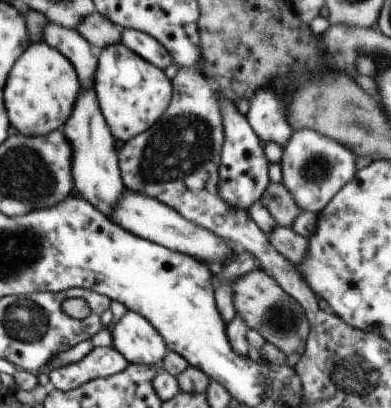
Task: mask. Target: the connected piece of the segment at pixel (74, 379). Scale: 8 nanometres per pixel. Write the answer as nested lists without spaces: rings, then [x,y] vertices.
[[[96,347],[76,363],[60,369],[46,370],[50,388],[62,392],[73,390],[93,379],[112,377],[128,367],[128,361],[113,347]]]

